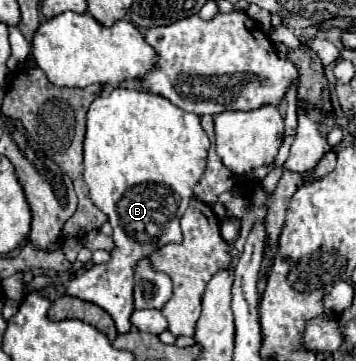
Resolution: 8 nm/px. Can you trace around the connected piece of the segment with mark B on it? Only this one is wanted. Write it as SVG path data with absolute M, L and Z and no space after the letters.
M133 87L105 89L105 91L89 105L89 109L87 109L87 133L85 133L85 147L83 147L83 151L85 151L85 161L83 161L83 163L85 163L85 171L83 171L83 175L85 175L85 183L87 183L87 187L89 187L89 197L91 197L91 201L109 217L109 223L111 223L111 227L113 227L115 249L111 251L111 261L109 261L107 265L93 265L93 267L87 269L85 273L75 275L75 277L69 281L69 285L67 285L67 295L79 297L79 299L83 299L83 301L91 301L91 303L99 305L101 309L105 309L105 311L113 317L119 335L129 333L129 329L131 329L129 317L131 317L131 313L133 313L133 267L137 265L137 261L139 261L141 257L151 255L153 249L159 249L159 247L163 247L163 245L169 243L169 241L175 241L175 243L181 241L179 219L181 219L181 215L185 213L187 203L189 203L191 197L193 197L193 185L201 179L201 175L203 175L203 171L205 171L207 149L209 149L209 137L207 137L207 133L201 129L201 119L199 119L199 115L187 113L187 111L179 109L177 105L173 105L169 99L165 99L165 97L161 97L161 95L147 93L147 91L133 89Z

